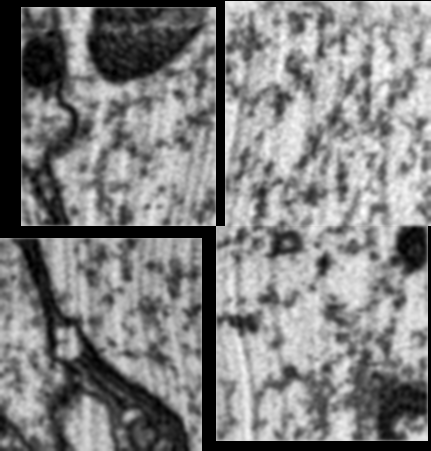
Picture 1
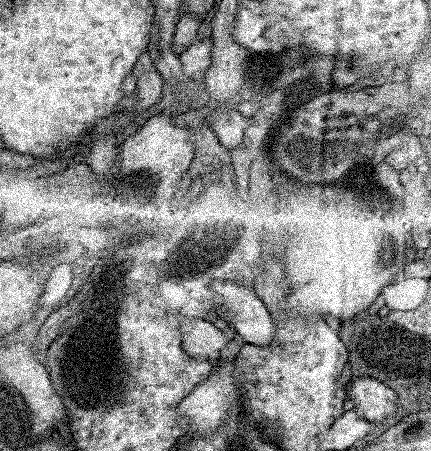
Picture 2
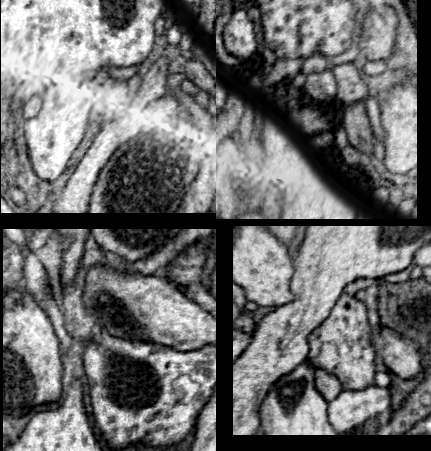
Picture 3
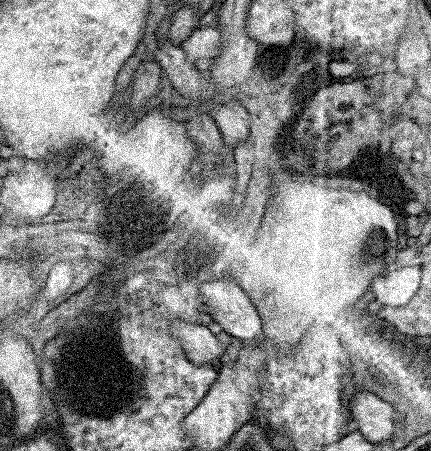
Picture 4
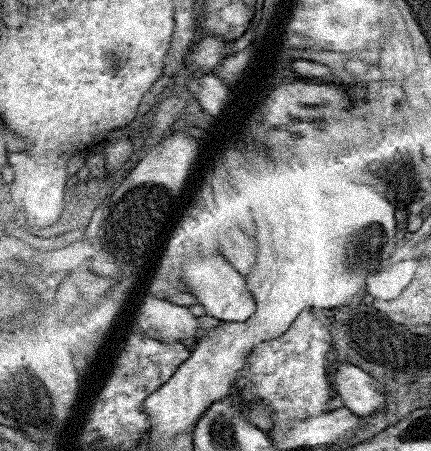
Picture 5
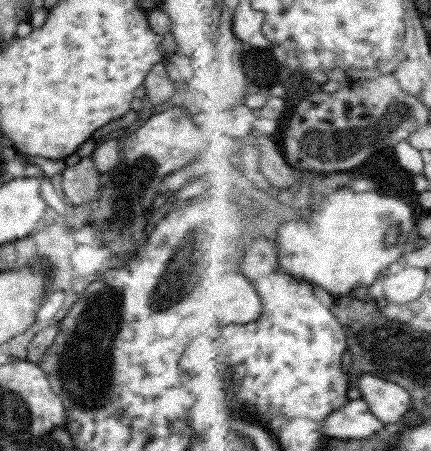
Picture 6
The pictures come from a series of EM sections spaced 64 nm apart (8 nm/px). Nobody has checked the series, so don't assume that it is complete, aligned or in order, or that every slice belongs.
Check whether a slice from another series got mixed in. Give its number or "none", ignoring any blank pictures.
1

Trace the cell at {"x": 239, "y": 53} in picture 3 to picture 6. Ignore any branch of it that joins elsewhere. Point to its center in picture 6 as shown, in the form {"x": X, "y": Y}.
{"x": 247, "y": 25}

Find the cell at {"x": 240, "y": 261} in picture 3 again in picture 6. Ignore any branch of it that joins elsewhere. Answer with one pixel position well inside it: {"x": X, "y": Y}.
{"x": 234, "y": 302}

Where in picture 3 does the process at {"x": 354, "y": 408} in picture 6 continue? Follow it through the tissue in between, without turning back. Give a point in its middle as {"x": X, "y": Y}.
{"x": 353, "y": 408}

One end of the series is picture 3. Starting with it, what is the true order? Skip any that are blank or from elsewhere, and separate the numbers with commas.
3, 5, 4, 2, 6

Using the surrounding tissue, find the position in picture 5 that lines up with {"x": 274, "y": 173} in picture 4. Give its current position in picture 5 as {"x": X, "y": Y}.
{"x": 232, "y": 169}

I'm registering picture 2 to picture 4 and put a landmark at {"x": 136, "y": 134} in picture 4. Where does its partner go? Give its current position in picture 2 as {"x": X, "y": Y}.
{"x": 139, "y": 138}

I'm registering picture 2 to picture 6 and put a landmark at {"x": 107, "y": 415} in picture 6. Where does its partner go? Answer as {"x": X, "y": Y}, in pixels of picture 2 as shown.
{"x": 107, "y": 407}

